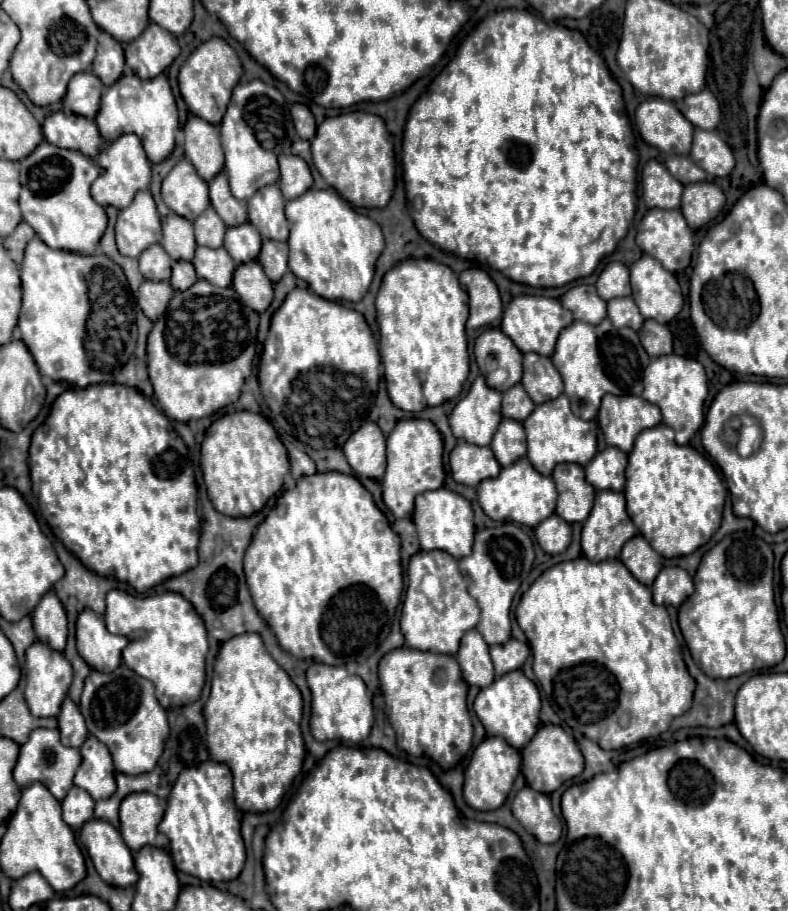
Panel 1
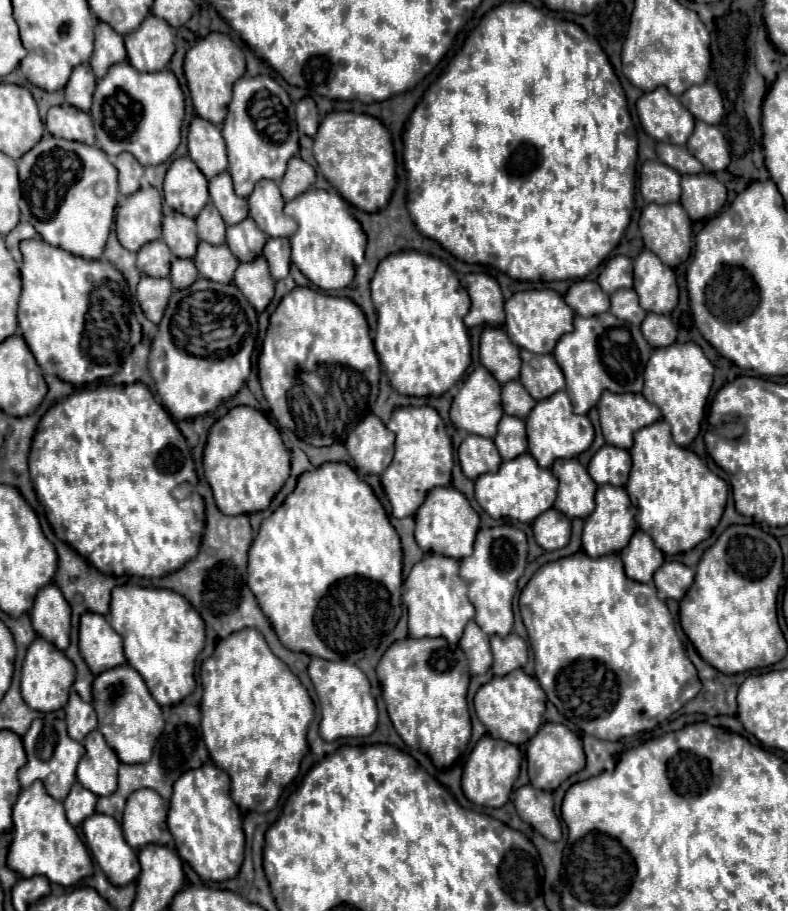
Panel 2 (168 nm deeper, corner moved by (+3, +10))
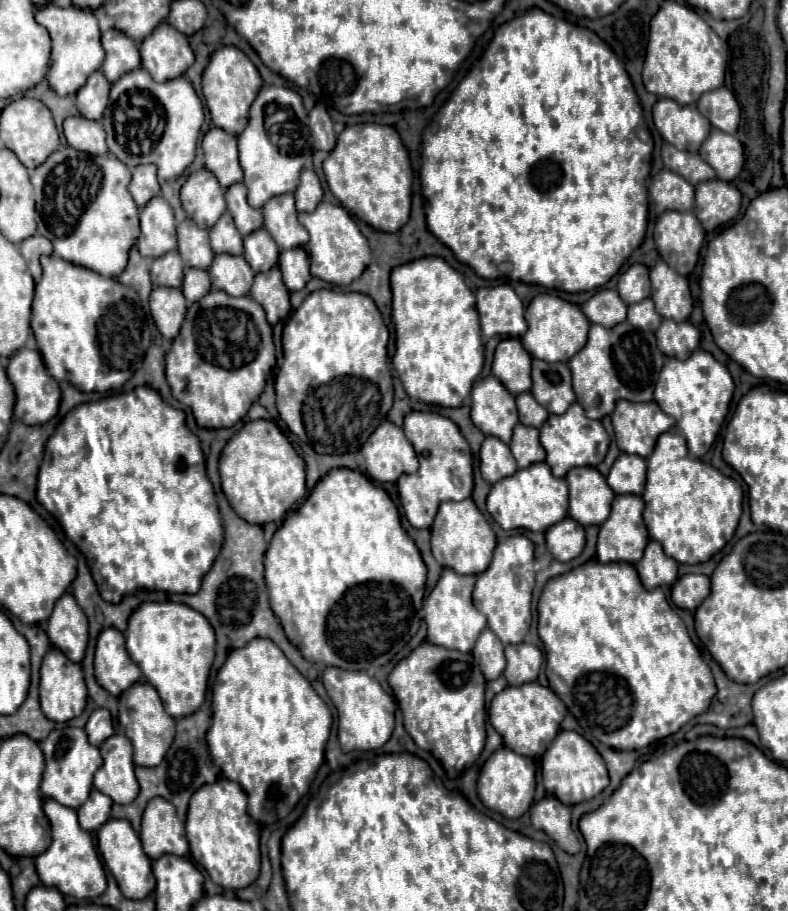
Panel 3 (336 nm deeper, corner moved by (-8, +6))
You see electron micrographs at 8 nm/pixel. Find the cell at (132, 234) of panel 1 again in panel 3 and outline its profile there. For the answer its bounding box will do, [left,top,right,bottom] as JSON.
[135,196,177,258]

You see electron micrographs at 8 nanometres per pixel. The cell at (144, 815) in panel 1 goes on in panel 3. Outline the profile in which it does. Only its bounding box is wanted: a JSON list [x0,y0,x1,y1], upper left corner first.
[139,798,189,860]

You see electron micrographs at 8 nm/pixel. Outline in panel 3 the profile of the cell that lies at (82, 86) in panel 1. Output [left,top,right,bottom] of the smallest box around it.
[77,70,109,120]

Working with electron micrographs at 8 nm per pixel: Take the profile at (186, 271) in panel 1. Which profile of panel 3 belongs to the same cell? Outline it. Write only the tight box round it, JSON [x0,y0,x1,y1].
[183,270,211,302]

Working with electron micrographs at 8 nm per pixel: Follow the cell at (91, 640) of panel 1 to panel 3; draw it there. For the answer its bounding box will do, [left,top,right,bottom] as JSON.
[95,628,141,696]

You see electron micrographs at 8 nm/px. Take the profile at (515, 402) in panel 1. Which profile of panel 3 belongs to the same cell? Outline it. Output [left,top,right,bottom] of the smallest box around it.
[515,392,549,428]

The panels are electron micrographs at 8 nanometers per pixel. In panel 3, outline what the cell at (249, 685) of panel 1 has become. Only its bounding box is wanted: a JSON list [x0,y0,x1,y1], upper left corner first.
[207,638,333,824]

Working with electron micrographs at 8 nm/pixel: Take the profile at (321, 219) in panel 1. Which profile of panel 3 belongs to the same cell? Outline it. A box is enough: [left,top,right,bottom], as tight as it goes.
[299,202,371,286]

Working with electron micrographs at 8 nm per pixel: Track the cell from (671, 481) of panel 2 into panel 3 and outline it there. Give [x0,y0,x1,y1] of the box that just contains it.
[643,430,743,564]

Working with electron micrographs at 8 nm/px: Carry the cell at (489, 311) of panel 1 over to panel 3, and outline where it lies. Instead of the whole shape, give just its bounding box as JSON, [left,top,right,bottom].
[477,284,527,338]

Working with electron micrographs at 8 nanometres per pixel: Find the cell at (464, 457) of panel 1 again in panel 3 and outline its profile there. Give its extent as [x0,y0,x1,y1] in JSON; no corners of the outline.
[479,436,517,484]

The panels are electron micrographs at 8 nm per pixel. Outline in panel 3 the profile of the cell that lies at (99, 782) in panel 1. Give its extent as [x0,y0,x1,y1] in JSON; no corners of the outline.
[93,734,139,804]

